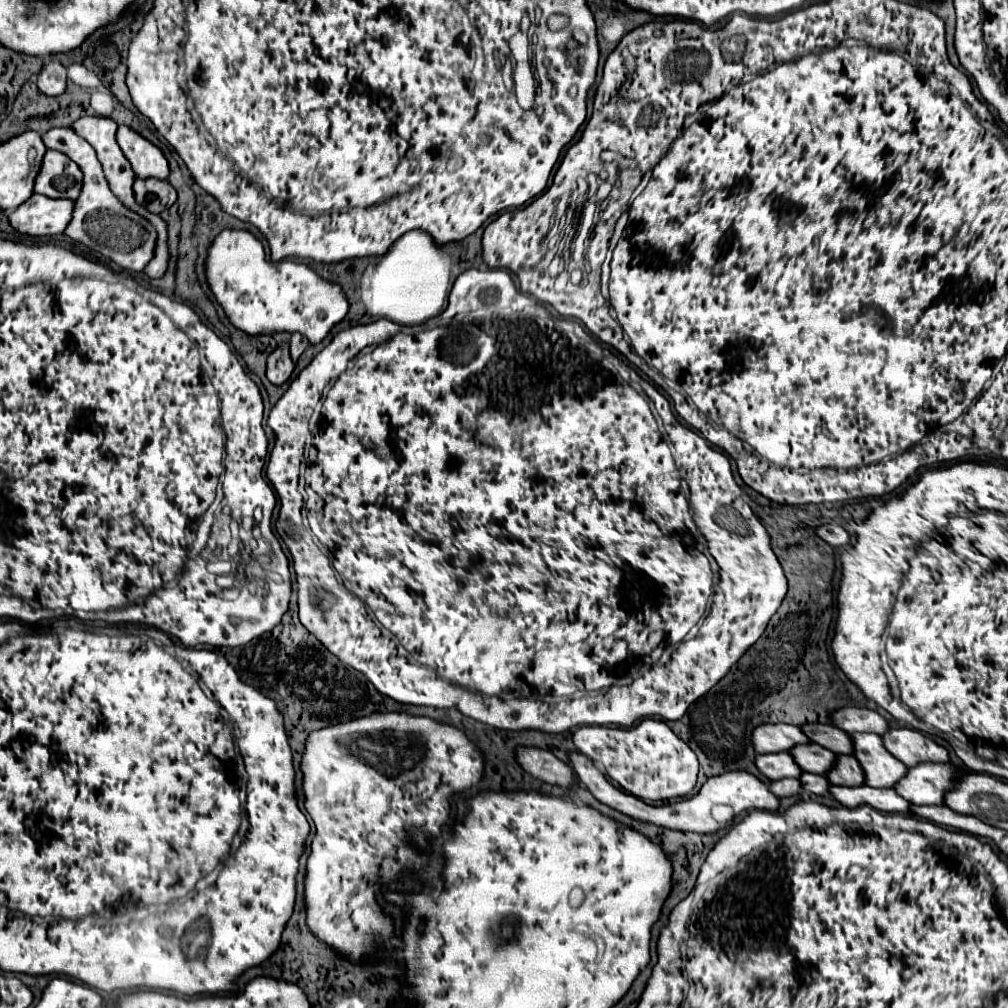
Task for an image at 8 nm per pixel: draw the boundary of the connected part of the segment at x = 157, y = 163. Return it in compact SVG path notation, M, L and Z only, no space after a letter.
M126 125L118 127L118 145L122 147L126 159L132 163L132 169L136 173L136 177L140 179L162 179L166 181L170 175L168 169L168 161L162 155L162 151L152 145L148 139L144 139L142 135L138 135L136 131L132 131Z

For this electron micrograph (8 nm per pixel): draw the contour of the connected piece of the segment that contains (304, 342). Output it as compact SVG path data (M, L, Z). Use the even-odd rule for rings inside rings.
M294 333L294 335L292 335L292 339L290 339L290 353L292 353L292 359L294 359L294 361L298 361L298 357L304 353L304 349L306 349L308 345L310 345L310 343L308 343L308 339L306 339L306 337L302 337L302 335Z

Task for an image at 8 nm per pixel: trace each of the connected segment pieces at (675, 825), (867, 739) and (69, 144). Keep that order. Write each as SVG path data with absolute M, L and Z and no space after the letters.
M572 753L572 767L574 771L578 771L578 779L584 783L584 787L588 787L588 791L602 801L604 805L632 817L644 823L652 823L658 827L666 827L672 831L692 831L692 833L716 833L720 825L714 817L712 817L712 807L722 803L722 805L730 805L734 809L734 815L740 815L742 811L750 811L750 809L766 809L766 811L778 811L780 807L780 799L768 789L768 785L764 781L760 781L756 775L748 773L748 771L728 771L722 773L718 777L708 777L704 781L704 785L700 787L700 791L684 801L676 801L676 803L666 803L666 805L648 805L644 801L640 801L638 797L632 797L620 789L616 789L612 783L608 783L608 779L602 775L602 771L582 753Z
M852 733L852 741L854 741L854 757L862 763L864 775L866 775L866 785L870 787L894 787L902 775L906 775L906 765L900 763L900 759L894 759L890 755L890 751L886 751L886 747L882 747L882 737L876 733Z
M56 127L42 135L42 141L48 149L56 149L66 153L72 161L80 165L84 171L84 185L82 193L76 199L74 219L66 229L66 235L74 241L84 243L92 251L102 253L104 257L112 259L124 269L130 271L142 271L150 259L154 259L154 247L156 247L156 227L142 215L130 211L120 199L110 191L110 185L106 183L106 175L102 171L102 165L98 163L96 151L86 143L86 139L78 137L78 133L72 127Z

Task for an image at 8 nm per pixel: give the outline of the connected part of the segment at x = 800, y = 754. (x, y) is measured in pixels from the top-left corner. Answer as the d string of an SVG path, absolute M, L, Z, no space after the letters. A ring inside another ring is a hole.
M816 743L798 745L790 753L794 755L802 771L808 771L808 773L828 773L834 767L834 761L838 759L838 755L834 755L832 751L826 751L826 747L818 747Z

